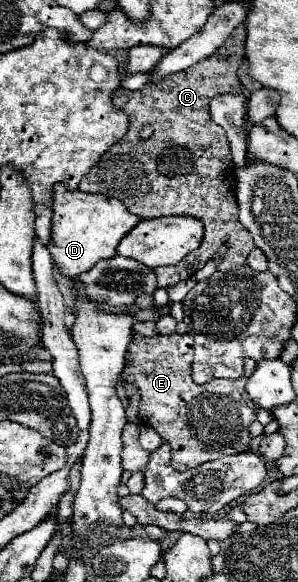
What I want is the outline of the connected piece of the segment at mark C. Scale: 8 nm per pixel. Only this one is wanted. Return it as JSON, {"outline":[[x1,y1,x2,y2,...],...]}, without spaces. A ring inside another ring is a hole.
{"outline":[[240,24,230,34,226,44,222,44,210,58,190,66,188,70,170,74,158,84,146,84,142,90,136,92,118,88,112,96,112,102,128,114,130,130,100,158,100,162,80,182,82,192,100,192,104,196,118,198,130,212,134,212,142,220,172,214,192,214,194,218,200,218,204,222,204,242,198,250,194,250,190,256,174,266,154,270,158,276,158,286,174,286,180,280,190,278,218,254,220,246,228,246,226,254,218,262,218,270,222,272,246,266,246,256,256,248,250,232,238,220,234,162,228,148,226,132,222,130,222,126,212,122,208,112,208,100,212,96,218,96,220,92,242,92,238,68,244,60,244,40,246,28,244,24],[144,124,154,126,154,134,148,140,142,140,138,136],[166,146,186,146,192,152,196,166,190,176,166,178,160,176,156,168,148,170,150,158,158,158,158,148]]}

